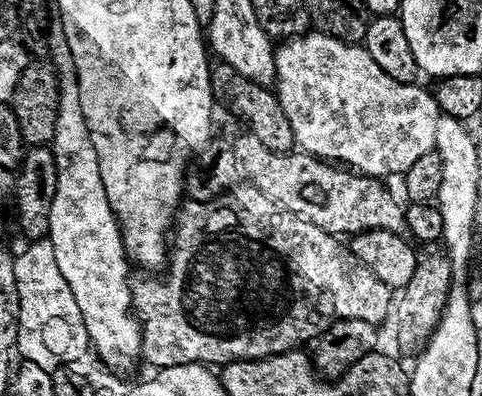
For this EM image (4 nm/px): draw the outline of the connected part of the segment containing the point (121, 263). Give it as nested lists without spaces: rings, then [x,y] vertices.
[[[51,22],[50,54],[54,57],[52,65],[58,75],[58,115],[52,143],[56,162],[56,196],[52,200],[48,237],[52,242],[52,248],[55,249],[60,273],[67,280],[76,298],[77,307],[83,313],[84,326],[87,328],[89,345],[93,353],[98,353],[99,360],[110,370],[130,370],[142,358],[142,328],[132,305],[132,281],[130,282],[129,270],[131,267],[128,265],[126,247],[122,244],[122,231],[117,217],[112,212],[108,196],[104,192],[104,180],[100,180],[100,160],[96,156],[96,148],[92,144],[92,136],[88,132],[88,124],[80,108],[78,73],[74,71],[72,52],[68,48],[68,40],[62,31],[61,22]]]

